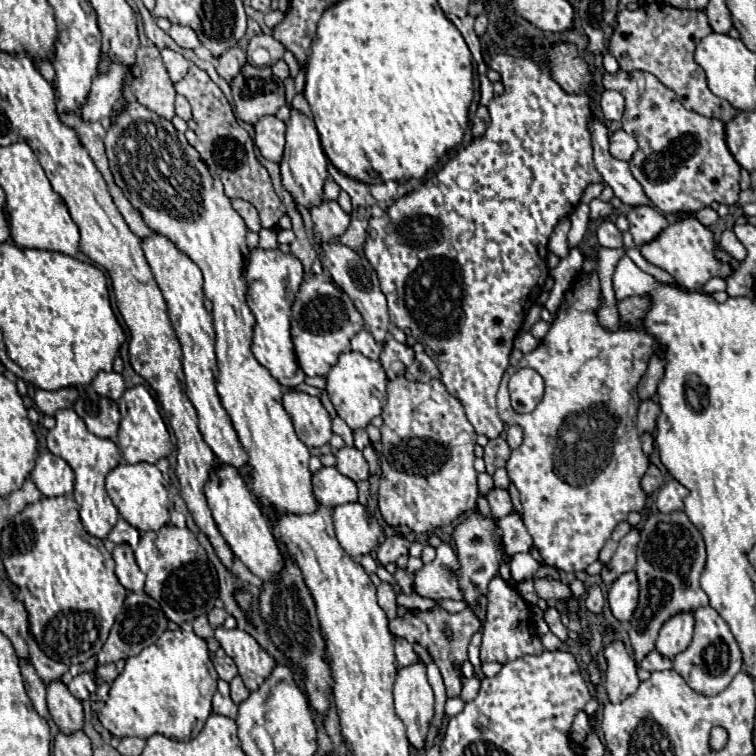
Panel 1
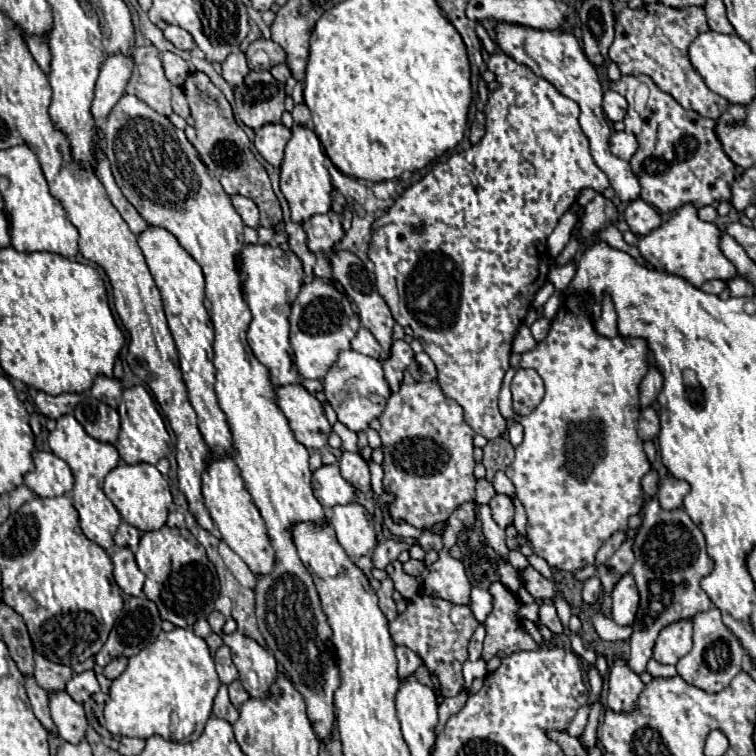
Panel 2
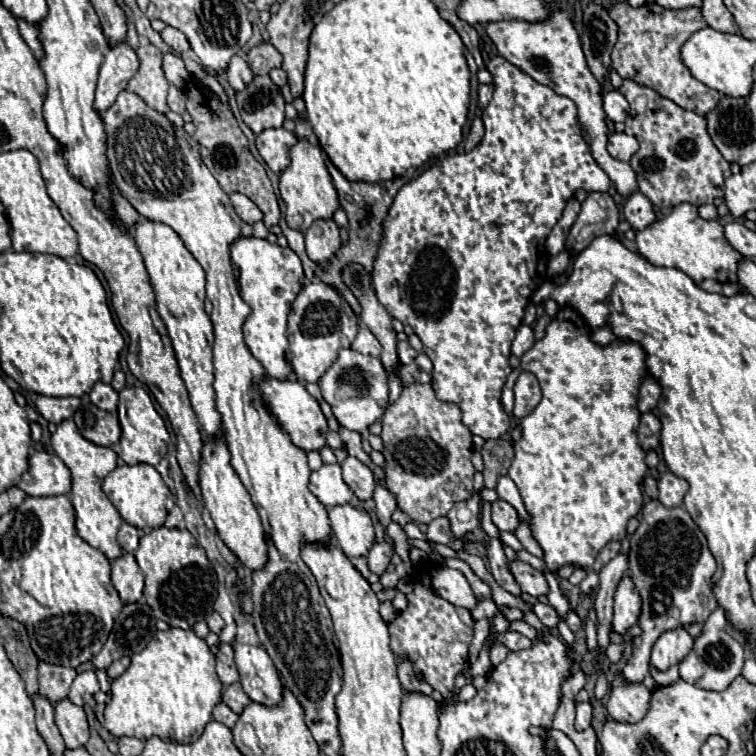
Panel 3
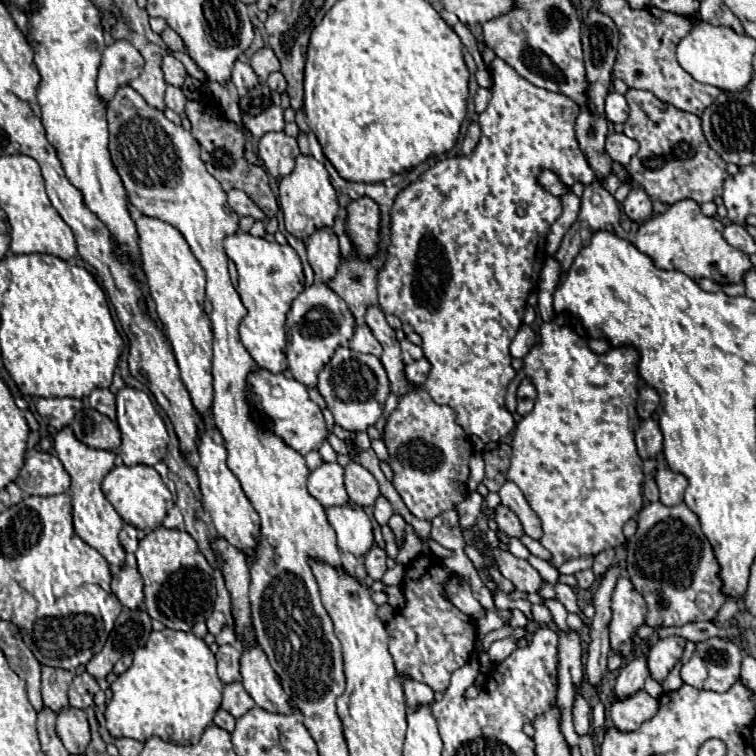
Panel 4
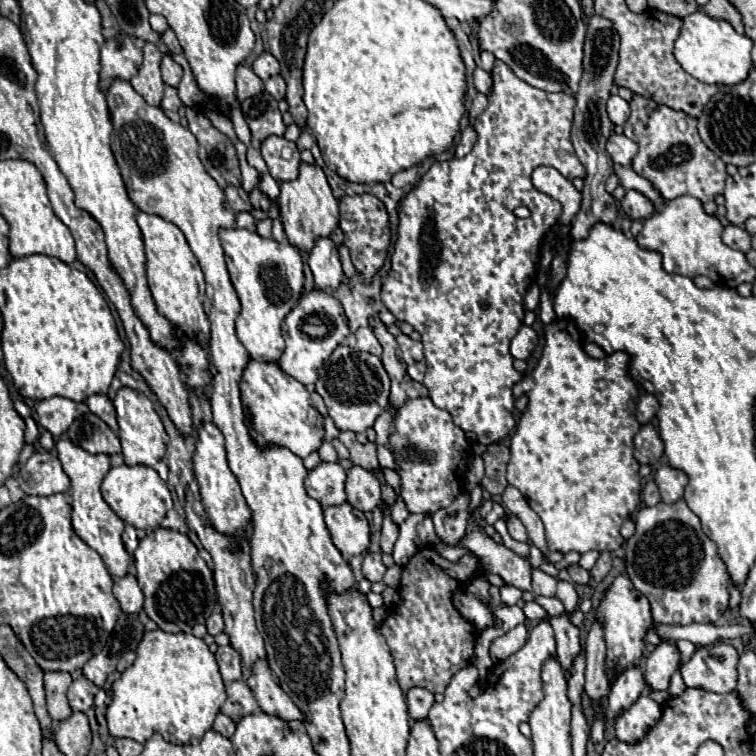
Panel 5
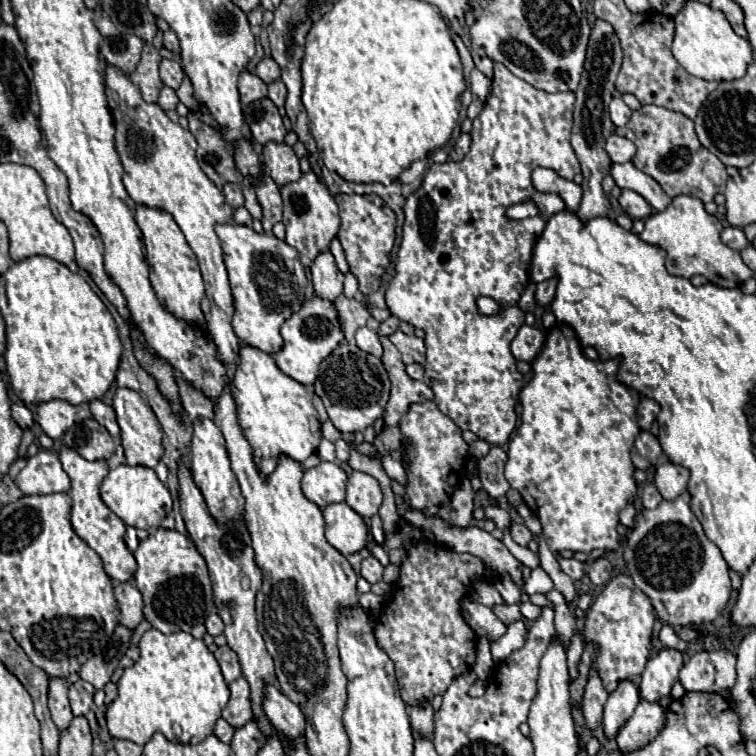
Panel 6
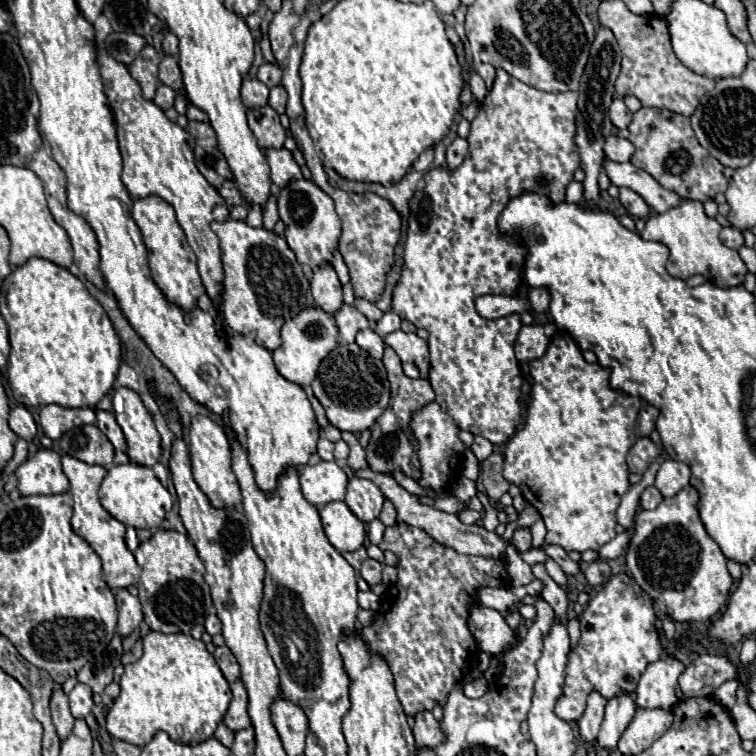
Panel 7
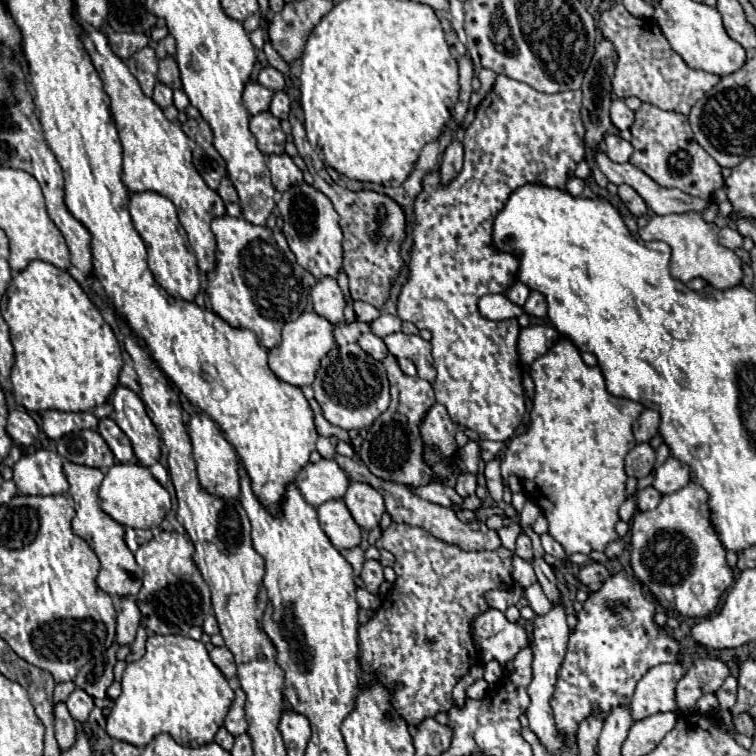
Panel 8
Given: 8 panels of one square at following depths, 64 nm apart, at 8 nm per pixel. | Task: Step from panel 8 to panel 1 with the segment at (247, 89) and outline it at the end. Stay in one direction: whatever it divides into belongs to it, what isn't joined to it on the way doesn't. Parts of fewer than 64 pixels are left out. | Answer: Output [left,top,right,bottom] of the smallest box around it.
[216,46,246,82]

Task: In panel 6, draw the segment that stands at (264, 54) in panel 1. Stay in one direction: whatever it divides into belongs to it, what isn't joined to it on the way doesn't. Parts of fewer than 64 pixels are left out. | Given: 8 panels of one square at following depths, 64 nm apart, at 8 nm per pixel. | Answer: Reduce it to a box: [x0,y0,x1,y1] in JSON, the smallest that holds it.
[256,58,280,84]

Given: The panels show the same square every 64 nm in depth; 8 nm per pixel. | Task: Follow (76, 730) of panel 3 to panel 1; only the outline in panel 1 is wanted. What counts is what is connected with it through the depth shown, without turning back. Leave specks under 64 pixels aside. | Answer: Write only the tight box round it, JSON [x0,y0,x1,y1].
[46,680,82,732]

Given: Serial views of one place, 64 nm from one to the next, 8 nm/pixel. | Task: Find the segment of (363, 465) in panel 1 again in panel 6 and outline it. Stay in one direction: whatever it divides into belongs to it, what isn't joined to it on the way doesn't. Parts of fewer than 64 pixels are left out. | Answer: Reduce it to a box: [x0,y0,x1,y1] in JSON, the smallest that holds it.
[346,470,382,518]

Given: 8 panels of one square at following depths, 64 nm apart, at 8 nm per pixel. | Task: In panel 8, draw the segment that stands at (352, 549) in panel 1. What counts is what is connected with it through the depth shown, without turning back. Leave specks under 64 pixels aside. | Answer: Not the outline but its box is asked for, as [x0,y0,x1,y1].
[318,500,362,548]

